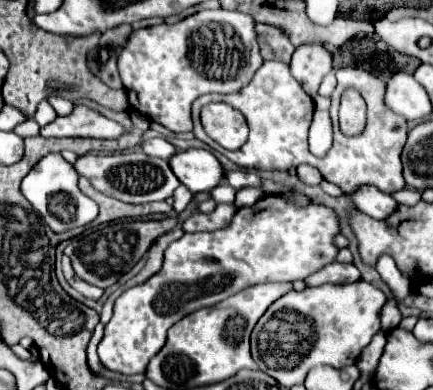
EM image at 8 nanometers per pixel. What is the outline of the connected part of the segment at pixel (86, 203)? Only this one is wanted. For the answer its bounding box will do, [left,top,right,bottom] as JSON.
[21,153,99,233]

